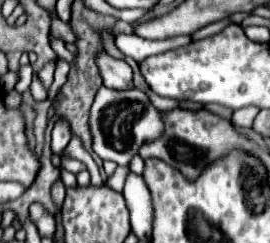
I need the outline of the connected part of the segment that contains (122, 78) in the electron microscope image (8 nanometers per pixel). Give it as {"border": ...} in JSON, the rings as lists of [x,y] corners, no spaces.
{"border":[[[101,50],[101,52],[97,52],[95,62],[97,62],[99,74],[103,78],[103,84],[107,88],[121,90],[121,88],[133,86],[133,72],[131,72],[131,66],[125,60],[111,58],[107,52]]]}

